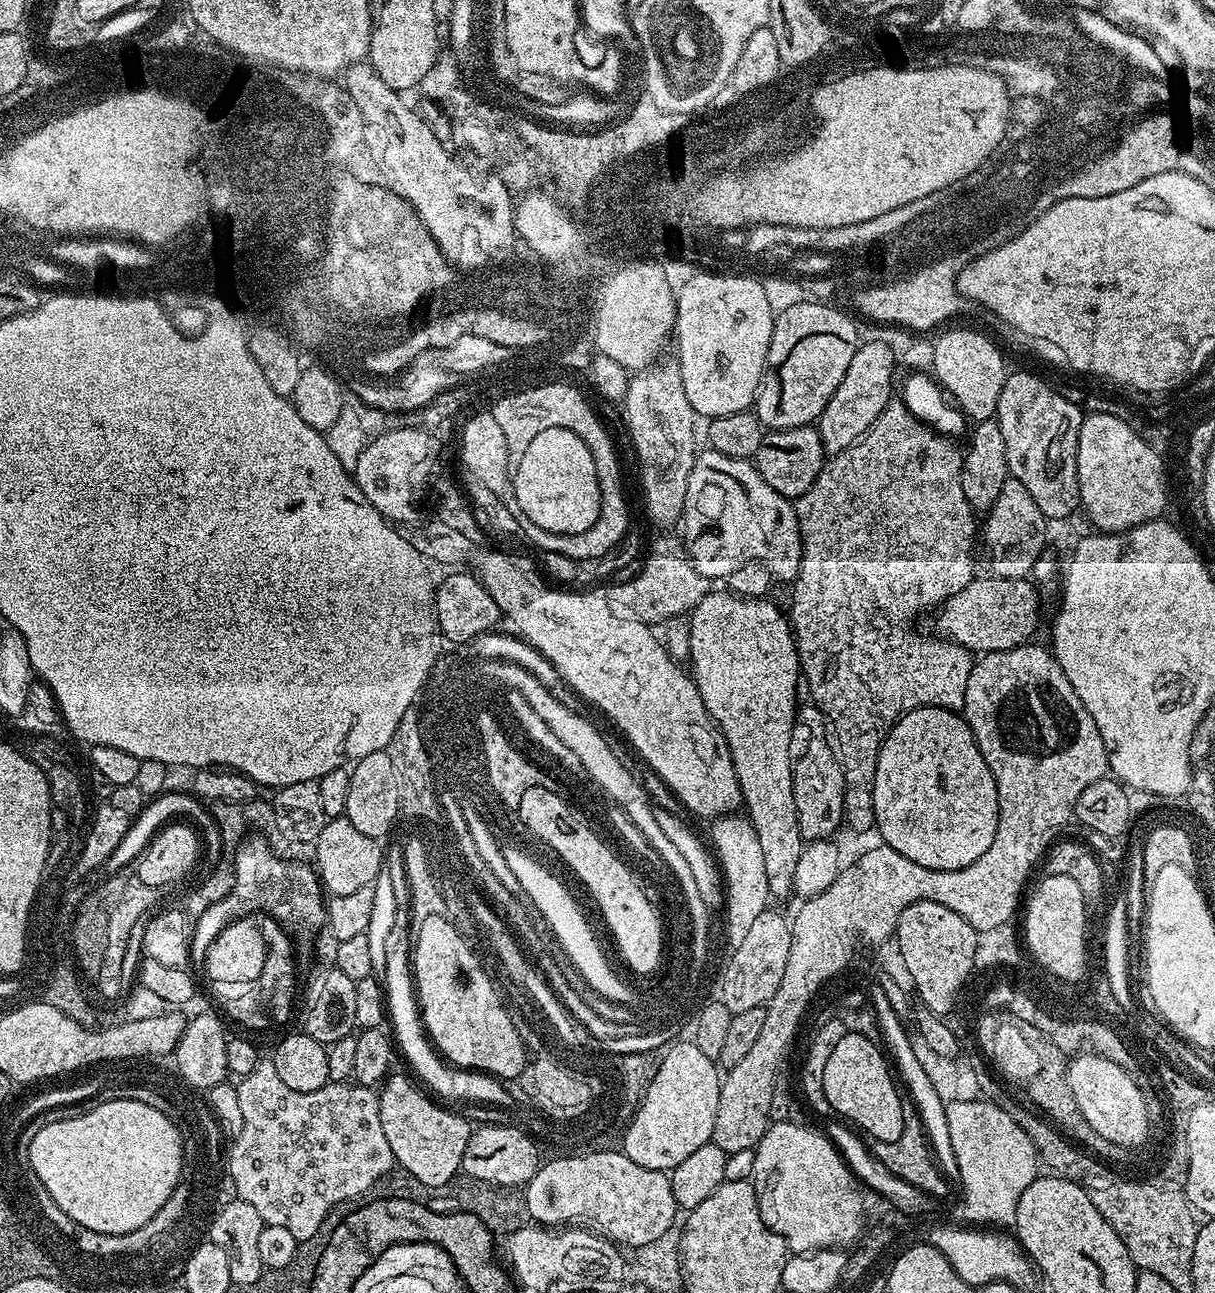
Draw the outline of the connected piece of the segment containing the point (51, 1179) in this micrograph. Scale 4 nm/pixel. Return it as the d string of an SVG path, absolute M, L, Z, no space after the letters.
M118 1100L106 1102L90 1114L83 1115L82 1118L71 1119L68 1122L57 1122L54 1125L40 1124L37 1132L30 1136L29 1160L34 1173L41 1179L43 1186L49 1191L50 1197L65 1211L76 1224L83 1228L101 1231L106 1235L126 1235L130 1231L138 1230L144 1223L150 1222L158 1210L162 1210L162 1202L167 1188L172 1188L172 1179L176 1164L180 1160L180 1148L174 1147L174 1133L166 1130L164 1116L158 1116L157 1111L149 1108L141 1101Z

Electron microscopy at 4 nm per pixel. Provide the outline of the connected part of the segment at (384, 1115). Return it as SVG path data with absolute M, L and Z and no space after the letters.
M389 1075L378 1095L382 1130L386 1130L393 1161L408 1172L417 1185L442 1189L448 1186L453 1176L461 1171L460 1163L470 1135L467 1122L458 1113L439 1108L435 1099L427 1100L404 1076Z

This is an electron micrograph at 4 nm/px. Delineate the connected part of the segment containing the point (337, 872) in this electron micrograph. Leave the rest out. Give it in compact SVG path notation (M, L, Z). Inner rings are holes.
M345 815L329 819L314 842L314 867L323 891L329 897L349 896L363 888L373 887L377 874L386 864L385 849L380 849L378 841L376 836L362 834L362 830L358 830L358 826L354 826L354 822L350 822Z

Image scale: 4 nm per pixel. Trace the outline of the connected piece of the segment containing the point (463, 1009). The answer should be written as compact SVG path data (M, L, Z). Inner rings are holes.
M444 916L430 917L422 923L414 934L414 947L410 953L410 963L414 969L414 987L418 993L418 1008L422 1013L425 1029L432 1030L437 1024L434 1044L453 1065L465 1069L479 1070L496 1078L511 1078L524 1068L525 1048L508 1017L508 1009L503 1011L495 1003L490 980L484 979L485 971L479 965L477 949L460 937L461 929ZM436 1012L445 1012L436 1020Z

